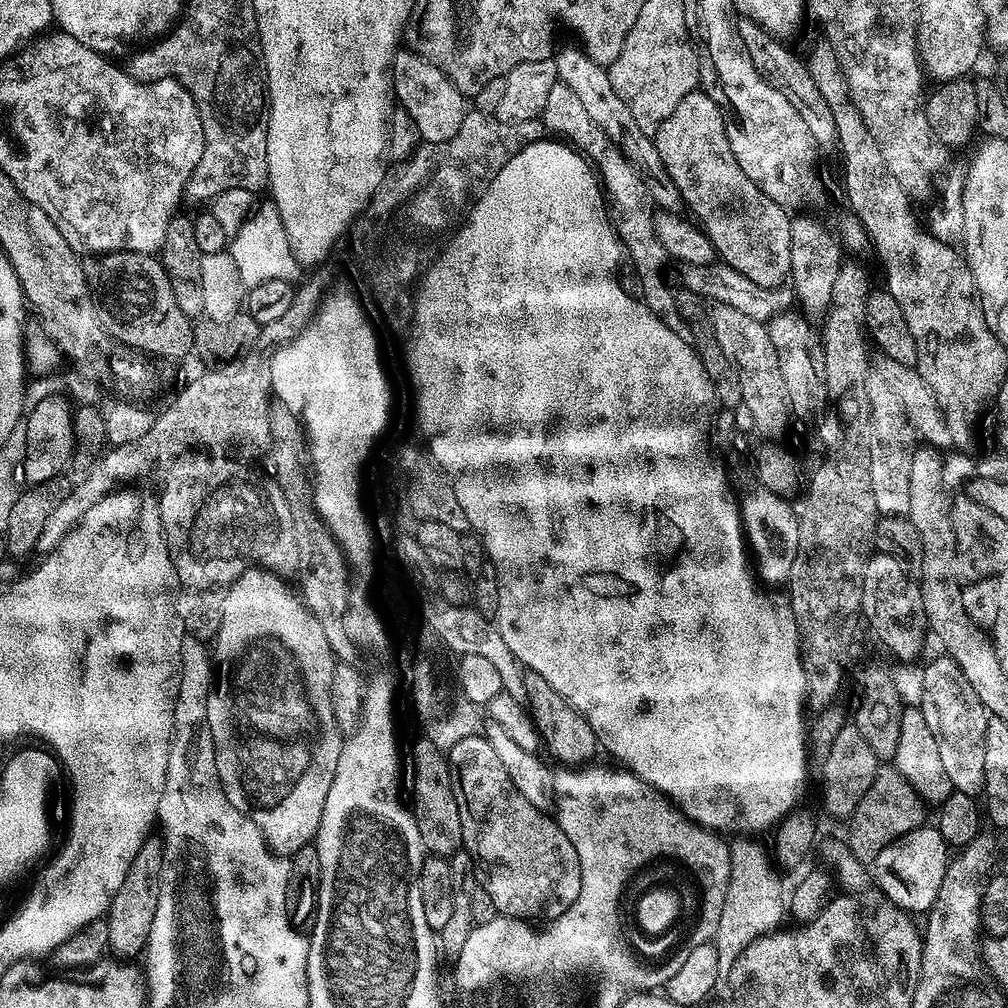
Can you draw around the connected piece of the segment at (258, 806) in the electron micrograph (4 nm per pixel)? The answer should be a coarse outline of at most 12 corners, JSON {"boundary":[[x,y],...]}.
{"boundary":[[247,568],[206,718],[234,810],[313,843],[346,739],[301,593]]}

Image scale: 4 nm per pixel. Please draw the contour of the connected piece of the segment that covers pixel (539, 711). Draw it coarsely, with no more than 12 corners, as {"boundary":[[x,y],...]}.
{"boundary":[[538,674],[522,700],[560,766],[595,761],[586,718]]}

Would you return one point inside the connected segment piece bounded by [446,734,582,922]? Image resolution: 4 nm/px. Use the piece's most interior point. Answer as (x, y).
(525, 862)

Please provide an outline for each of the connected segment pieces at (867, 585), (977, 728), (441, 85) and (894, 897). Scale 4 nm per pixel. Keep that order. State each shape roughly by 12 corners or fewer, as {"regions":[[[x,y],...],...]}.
{"regions":[[[872,554],[861,613],[880,644],[908,664],[930,629],[919,583]],[[939,654],[918,707],[953,789],[984,791],[990,713]],[[396,50],[390,92],[424,142],[458,134],[466,111],[438,66]],[[935,826],[902,834],[870,865],[883,899],[927,914],[950,849]]]}

